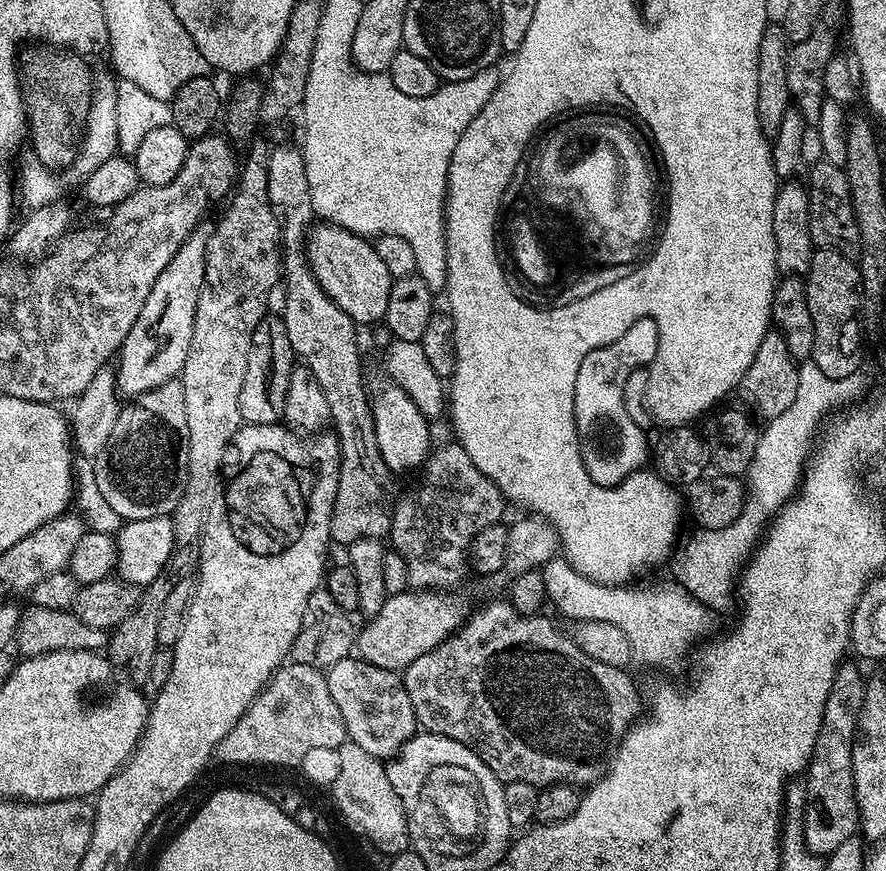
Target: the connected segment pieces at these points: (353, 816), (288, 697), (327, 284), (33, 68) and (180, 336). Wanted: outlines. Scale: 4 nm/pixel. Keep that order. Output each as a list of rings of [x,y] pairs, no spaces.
[[[353,744],[344,746],[341,752],[343,767],[340,771],[339,784],[336,784],[336,796],[339,796],[340,808],[350,821],[352,828],[371,836],[376,844],[388,851],[402,848],[409,840],[408,819],[402,798],[390,786],[388,769],[385,761],[374,754],[366,754],[362,746]]]
[[[293,661],[277,669],[219,747],[230,760],[294,762],[314,746],[336,746],[346,734],[342,714],[330,695],[327,675],[321,669]]]
[[[320,222],[309,231],[306,237],[306,255],[308,266],[320,283],[321,290],[351,318],[353,324],[363,326],[363,324],[377,323],[379,325],[383,321],[386,314],[386,302],[390,302],[390,290],[394,278],[390,270],[386,270],[382,258],[378,258],[378,250],[371,239],[347,232],[345,228],[340,228],[337,224]]]
[[[28,46],[18,56],[20,99],[24,112],[28,115],[30,148],[36,152],[36,158],[50,169],[64,169],[71,163],[77,152],[78,141],[86,128],[94,72],[93,69],[88,69],[84,60],[87,59],[79,52],[55,46]]]
[[[201,226],[188,235],[178,254],[166,262],[166,270],[158,274],[158,282],[154,282],[154,290],[150,290],[138,322],[130,326],[130,334],[126,334],[126,342],[122,342],[114,364],[117,391],[121,395],[135,398],[177,379],[184,371],[186,354],[190,354],[190,342],[194,338],[194,318],[205,285],[208,234],[209,229]]]

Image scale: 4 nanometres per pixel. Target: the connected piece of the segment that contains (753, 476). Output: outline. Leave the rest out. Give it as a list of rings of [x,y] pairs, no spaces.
[[[811,362],[801,363],[799,369],[798,394],[794,394],[794,402],[790,402],[782,414],[771,417],[765,423],[768,425],[765,426],[764,433],[759,433],[754,458],[746,473],[742,514],[738,514],[730,526],[722,526],[722,530],[706,528],[693,531],[693,536],[685,544],[683,541],[670,557],[671,575],[674,579],[713,614],[728,612],[731,608],[733,611],[734,581],[755,552],[772,517],[796,495],[804,475],[804,465],[814,451],[814,441],[822,421],[833,410],[843,409],[861,399],[860,391],[864,388],[865,375],[863,371],[835,380],[826,378],[826,374],[822,374],[822,370],[818,370],[818,366]]]

